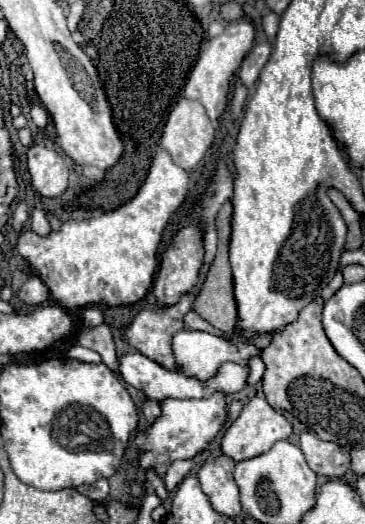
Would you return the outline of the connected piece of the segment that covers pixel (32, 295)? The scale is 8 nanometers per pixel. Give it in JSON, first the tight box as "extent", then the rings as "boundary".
{"extent":[18,276,48,306],"boundary":[[[32,276],[32,278],[28,278],[28,280],[22,284],[22,288],[20,288],[20,292],[18,292],[18,298],[20,298],[22,302],[26,302],[26,304],[38,306],[38,304],[44,304],[44,302],[48,300],[48,288],[44,286],[44,282],[42,282],[40,278]]]}

